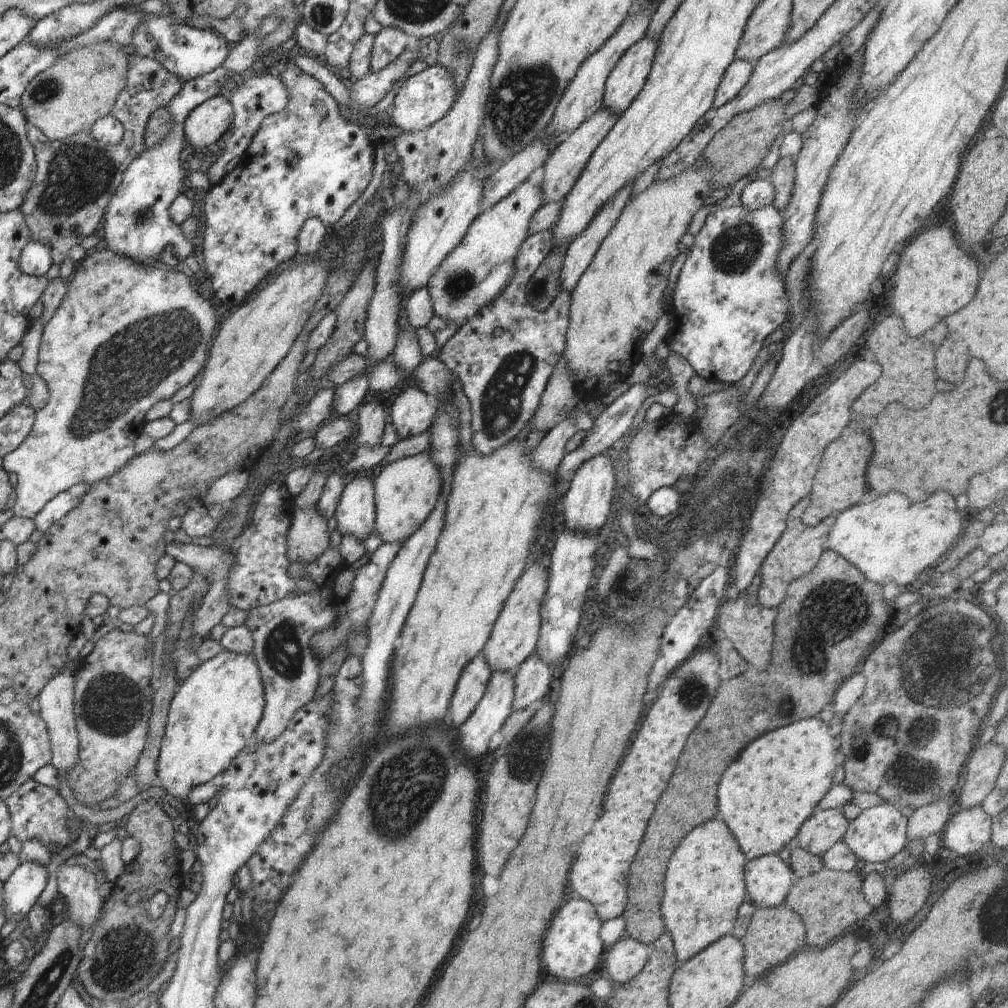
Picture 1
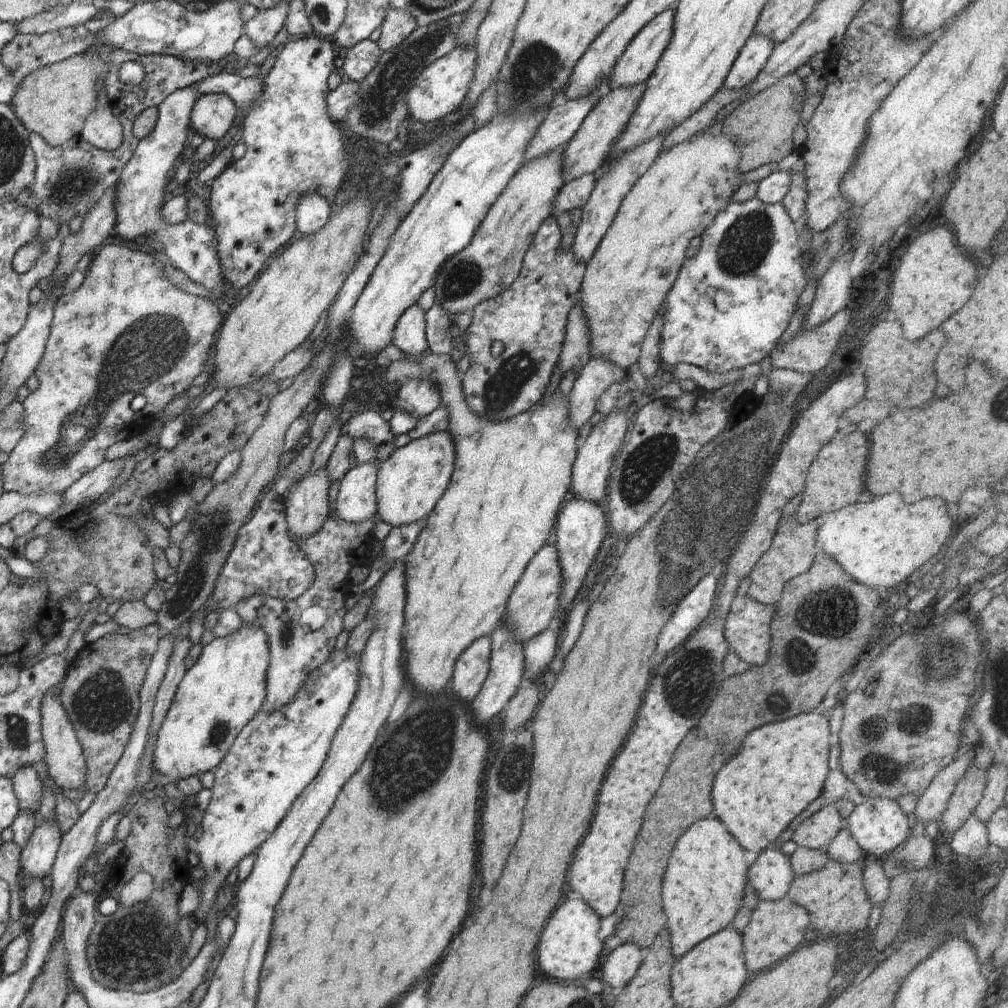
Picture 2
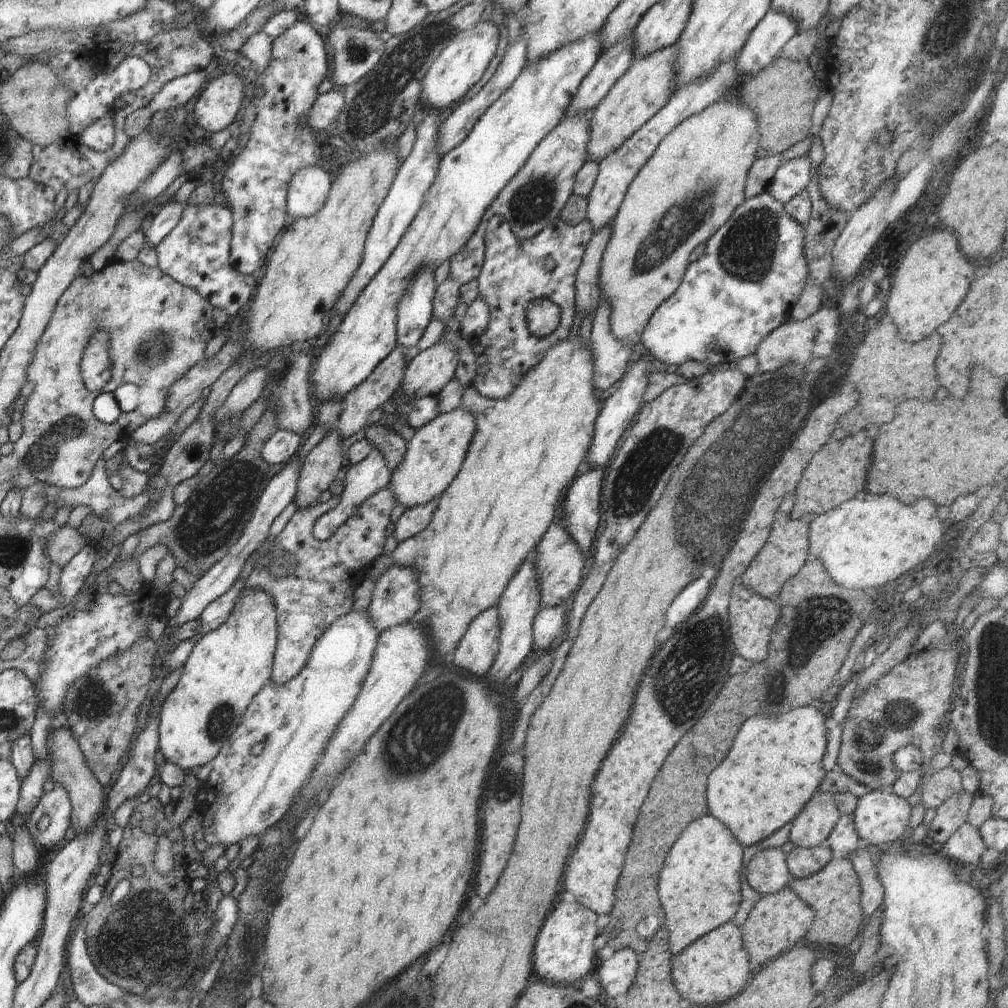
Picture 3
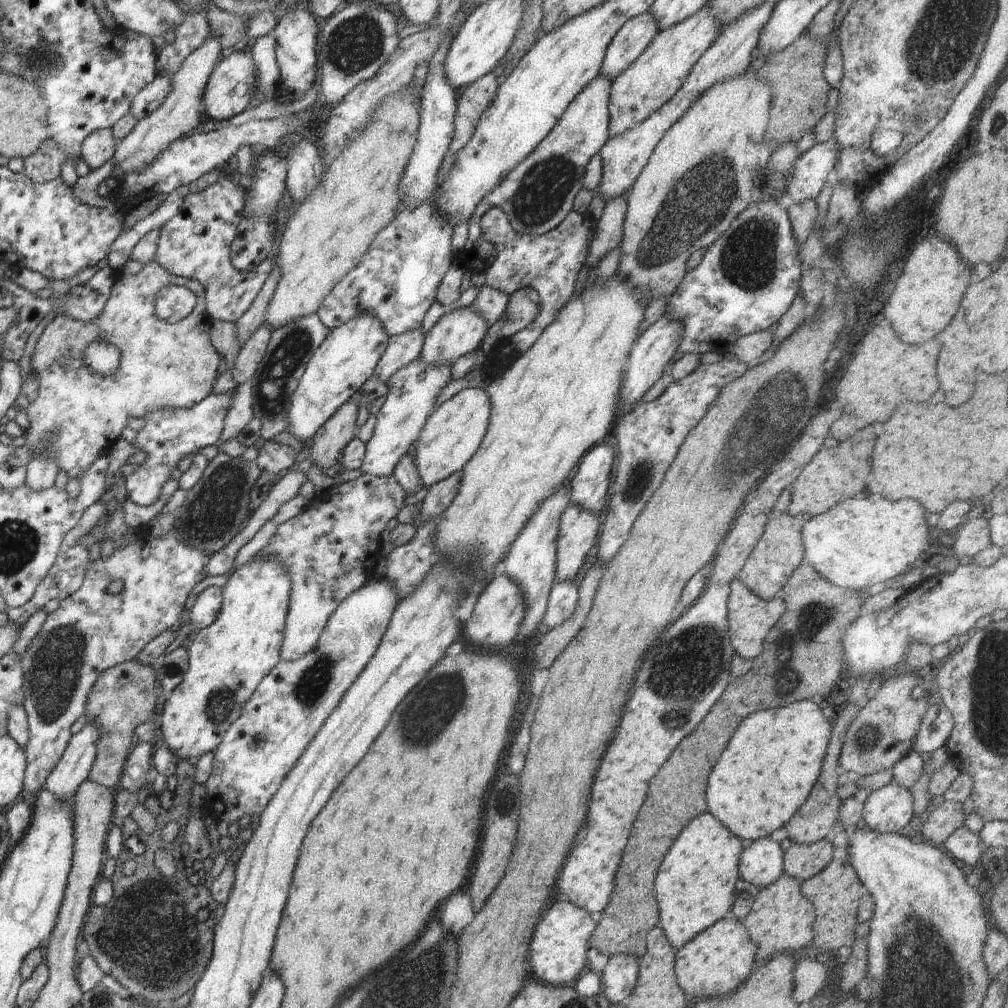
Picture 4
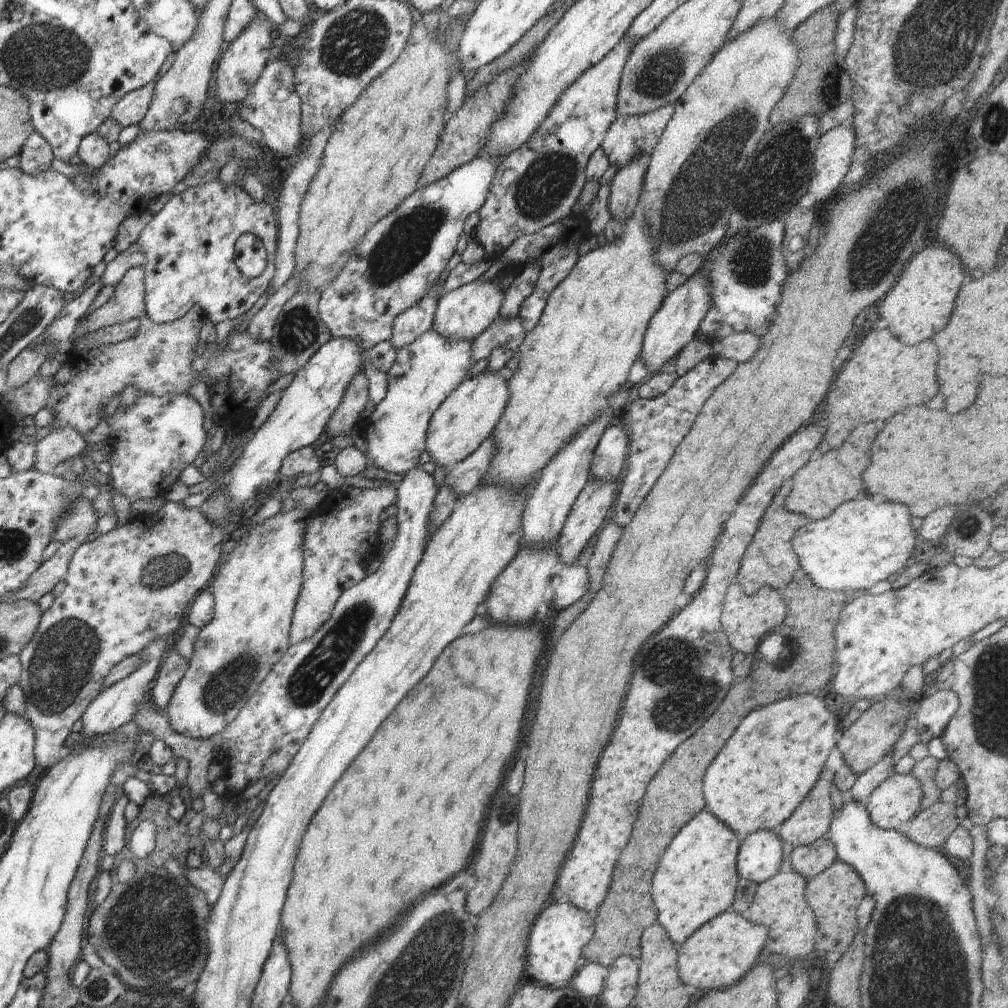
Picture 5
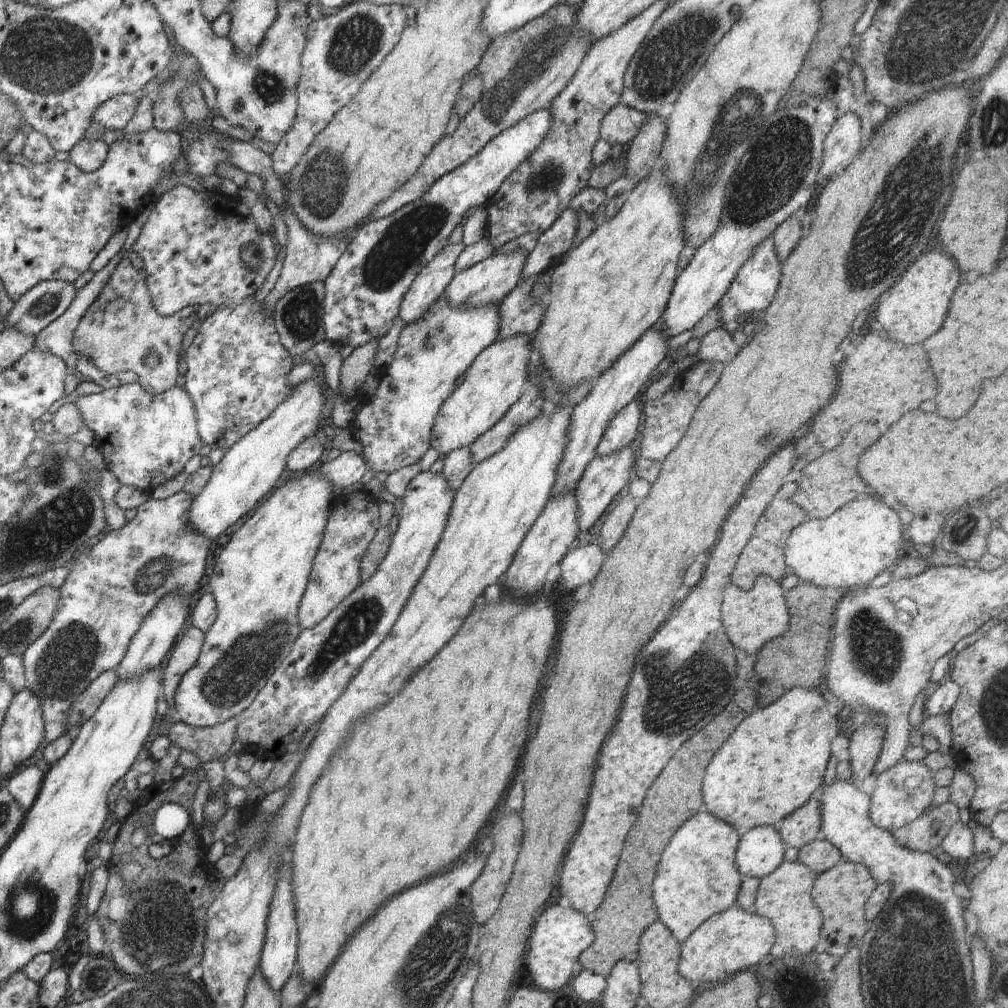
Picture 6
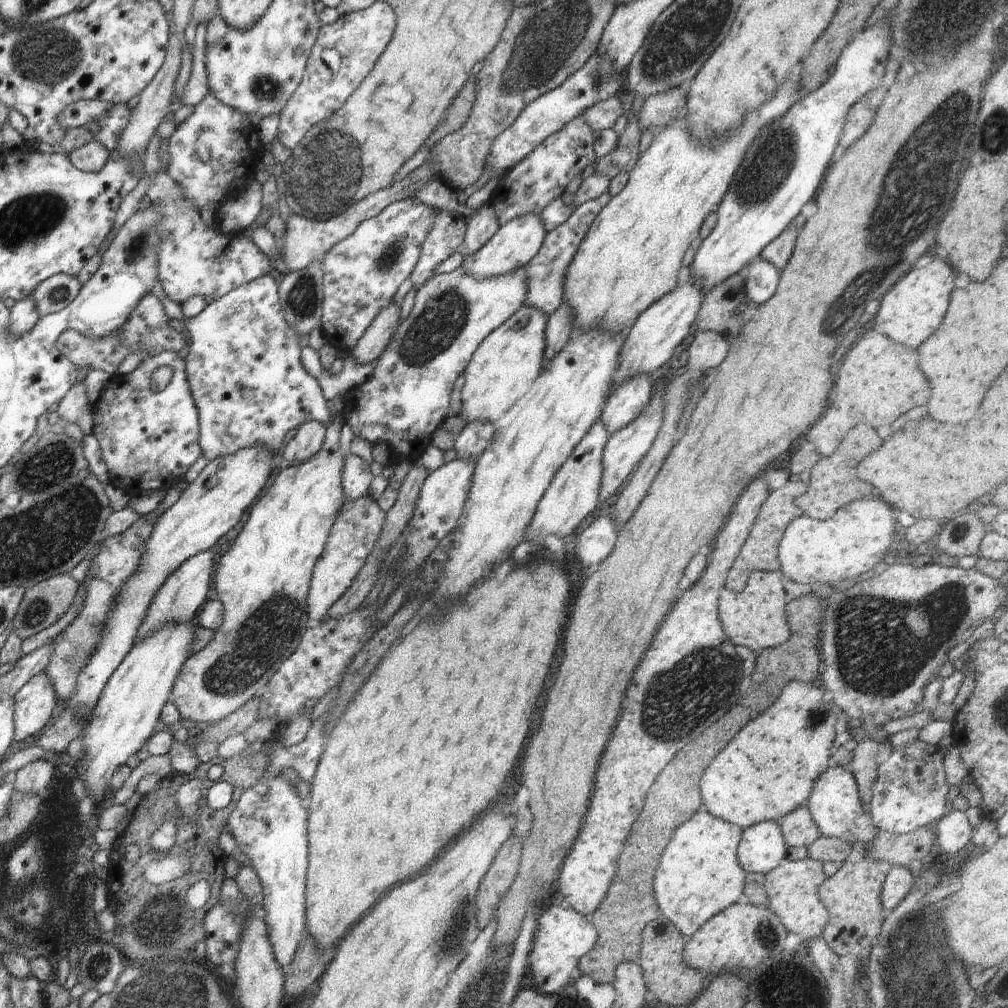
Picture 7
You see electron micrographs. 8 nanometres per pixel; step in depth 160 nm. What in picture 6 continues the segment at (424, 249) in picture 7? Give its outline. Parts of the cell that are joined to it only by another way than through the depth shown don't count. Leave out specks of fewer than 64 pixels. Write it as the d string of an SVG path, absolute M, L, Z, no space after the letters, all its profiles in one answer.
M462 241L444 244L444 248L438 250L434 258L418 272L400 304L399 317L404 326L424 316L426 310L445 293L457 272L455 263L464 248Z

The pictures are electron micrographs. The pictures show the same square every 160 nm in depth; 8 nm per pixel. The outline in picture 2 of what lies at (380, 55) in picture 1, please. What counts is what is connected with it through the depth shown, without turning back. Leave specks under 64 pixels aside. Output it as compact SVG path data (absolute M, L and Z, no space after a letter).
M389 9L381 27L381 35L377 43L384 54L402 44L402 41L406 40L406 37L410 36L413 30L416 30L417 22L406 11Z

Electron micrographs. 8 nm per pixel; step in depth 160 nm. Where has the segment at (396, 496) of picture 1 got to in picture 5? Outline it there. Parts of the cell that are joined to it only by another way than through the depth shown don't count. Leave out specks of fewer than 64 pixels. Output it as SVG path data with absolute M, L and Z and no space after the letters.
M506 371L480 372L471 379L464 379L434 412L426 433L425 450L438 473L468 458L491 436L508 400L507 376Z

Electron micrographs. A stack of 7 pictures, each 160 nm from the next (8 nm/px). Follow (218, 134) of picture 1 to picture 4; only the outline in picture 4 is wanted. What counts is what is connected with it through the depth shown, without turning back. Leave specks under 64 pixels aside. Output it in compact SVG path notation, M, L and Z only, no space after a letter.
M250 48L229 55L214 67L214 72L210 75L206 85L203 94L206 114L215 121L228 121L232 116L247 110L256 88L256 82L255 62L250 54Z

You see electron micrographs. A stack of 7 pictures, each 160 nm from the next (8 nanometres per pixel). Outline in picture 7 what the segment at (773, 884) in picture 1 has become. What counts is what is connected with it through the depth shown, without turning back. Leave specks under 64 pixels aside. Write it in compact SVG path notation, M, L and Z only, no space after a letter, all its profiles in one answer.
M762 821L743 830L737 857L747 873L765 875L787 856L788 844L777 821Z

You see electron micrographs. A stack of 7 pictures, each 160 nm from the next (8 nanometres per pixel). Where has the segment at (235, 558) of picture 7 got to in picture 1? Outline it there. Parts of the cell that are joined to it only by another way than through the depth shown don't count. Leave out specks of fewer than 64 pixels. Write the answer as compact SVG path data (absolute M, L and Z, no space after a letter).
M224 649L216 657L202 663L179 686L169 706L157 760L159 791L183 801L193 788L217 781L219 774L230 766L231 760L234 760L243 748L250 746L254 731L262 718L264 705L263 682L253 654L244 655Z

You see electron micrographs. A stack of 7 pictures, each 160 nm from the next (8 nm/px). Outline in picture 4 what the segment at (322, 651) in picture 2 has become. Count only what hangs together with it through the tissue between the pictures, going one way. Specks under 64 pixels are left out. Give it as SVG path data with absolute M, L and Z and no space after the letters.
M361 475L353 481L334 485L308 501L306 508L276 528L270 542L255 554L256 559L273 557L291 577L291 592L285 620L281 661L295 661L310 652L318 642L321 630L326 626L338 605L376 576L376 566L381 559L381 537L386 524L398 516L404 504L405 492L394 475L373 477Z

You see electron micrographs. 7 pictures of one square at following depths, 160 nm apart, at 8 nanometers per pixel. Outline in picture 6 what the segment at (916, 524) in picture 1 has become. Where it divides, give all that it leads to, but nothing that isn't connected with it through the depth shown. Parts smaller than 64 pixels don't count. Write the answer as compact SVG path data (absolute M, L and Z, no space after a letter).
M869 493L825 519L810 518L794 528L787 540L785 561L800 582L847 591L870 585L880 572L895 566L909 552L908 545L898 513L888 508L881 497Z

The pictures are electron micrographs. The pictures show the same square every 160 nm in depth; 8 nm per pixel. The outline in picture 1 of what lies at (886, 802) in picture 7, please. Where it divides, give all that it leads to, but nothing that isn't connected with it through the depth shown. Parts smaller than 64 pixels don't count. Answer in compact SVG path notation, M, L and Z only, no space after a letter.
M892 802L876 805L863 810L860 816L849 822L843 836L843 841L848 845L859 860L865 862L886 862L895 854L898 854L907 845L906 818Z

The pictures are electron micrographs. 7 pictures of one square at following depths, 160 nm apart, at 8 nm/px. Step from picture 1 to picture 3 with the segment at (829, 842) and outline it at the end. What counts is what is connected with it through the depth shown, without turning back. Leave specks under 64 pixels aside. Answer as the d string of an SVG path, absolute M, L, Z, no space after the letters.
M817 790L793 820L789 840L799 847L820 847L840 818L833 794Z

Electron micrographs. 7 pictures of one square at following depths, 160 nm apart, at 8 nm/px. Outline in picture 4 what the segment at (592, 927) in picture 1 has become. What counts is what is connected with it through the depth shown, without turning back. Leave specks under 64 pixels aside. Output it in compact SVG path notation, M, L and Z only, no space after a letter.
M558 897L556 904L546 912L546 916L540 920L533 932L528 960L530 971L549 985L572 985L587 966L586 953L596 927L591 913Z

